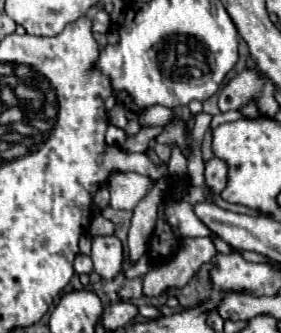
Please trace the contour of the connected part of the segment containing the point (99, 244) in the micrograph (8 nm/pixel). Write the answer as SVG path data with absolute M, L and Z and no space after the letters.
M98 235L92 237L92 263L94 271L102 279L114 279L120 273L124 255L122 255L122 243L116 235Z

